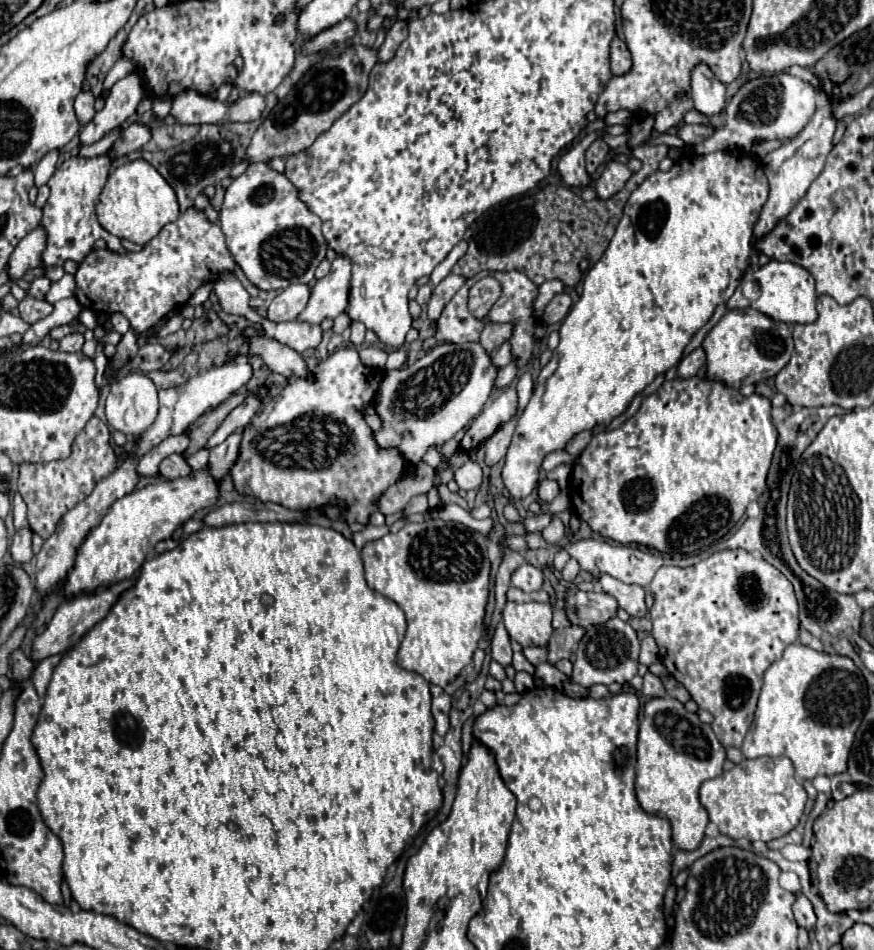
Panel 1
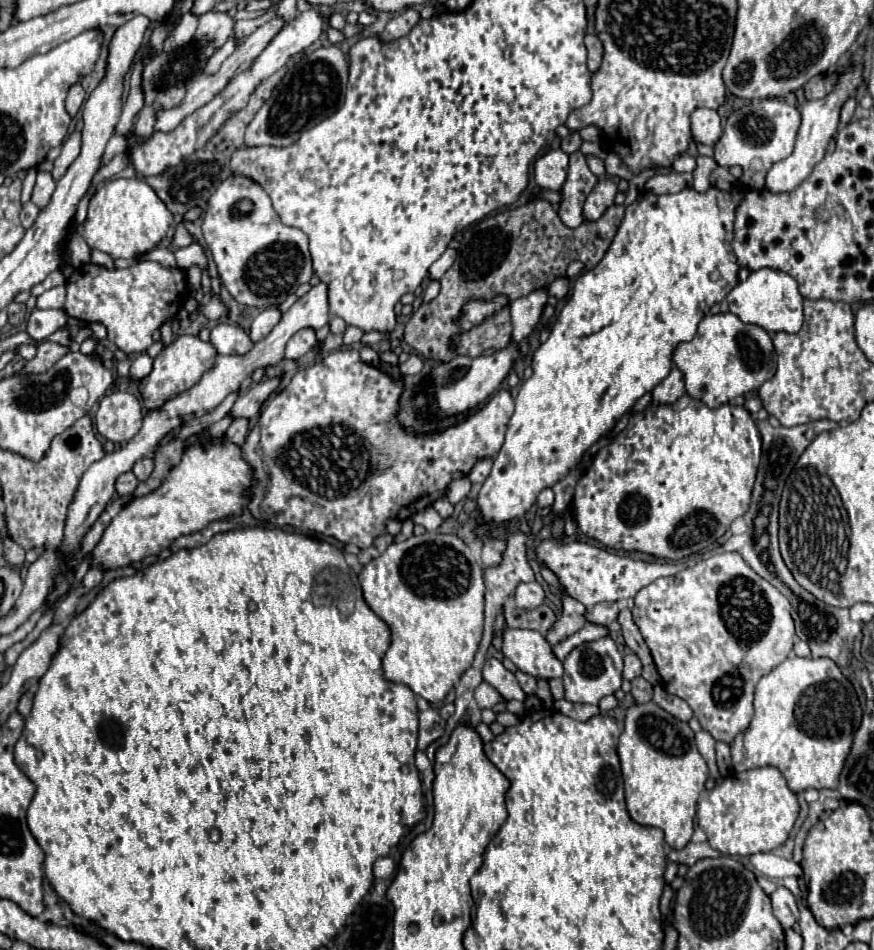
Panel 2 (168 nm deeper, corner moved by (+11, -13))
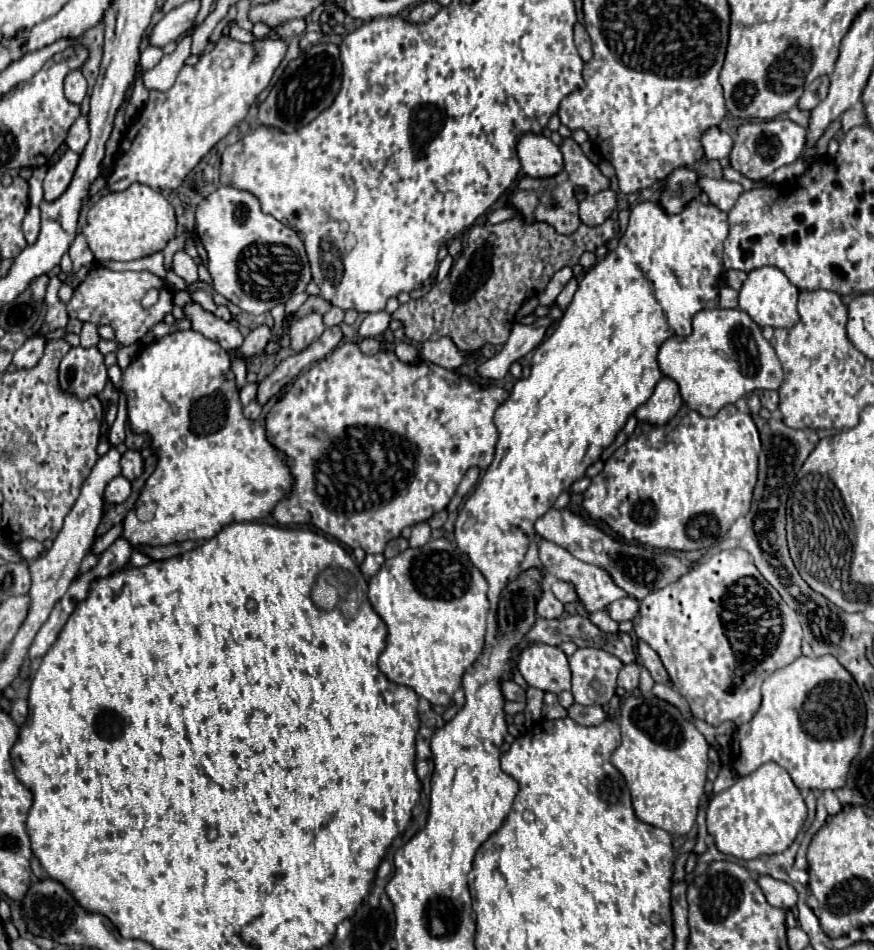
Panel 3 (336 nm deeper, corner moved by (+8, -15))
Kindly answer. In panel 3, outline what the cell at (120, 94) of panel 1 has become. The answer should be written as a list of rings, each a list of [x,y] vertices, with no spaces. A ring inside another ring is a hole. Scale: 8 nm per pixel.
[[[66,150],[64,156],[48,168],[48,174],[44,178],[44,200],[56,200],[68,188],[78,158],[80,156],[74,150]]]

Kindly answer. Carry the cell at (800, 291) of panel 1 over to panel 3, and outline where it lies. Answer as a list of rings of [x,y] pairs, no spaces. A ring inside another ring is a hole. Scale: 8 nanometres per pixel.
[[[762,266],[756,268],[748,274],[746,282],[740,288],[740,296],[738,296],[738,308],[744,310],[760,328],[764,326],[772,326],[772,328],[792,328],[794,324],[798,324],[800,316],[796,310],[798,304],[798,294],[800,290],[790,284],[790,280],[786,278],[786,274],[774,266]]]

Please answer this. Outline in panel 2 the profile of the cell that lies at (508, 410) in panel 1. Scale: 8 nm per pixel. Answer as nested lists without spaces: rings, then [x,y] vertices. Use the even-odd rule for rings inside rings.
[[[357,348],[335,350],[319,364],[299,370],[289,386],[265,404],[259,424],[249,432],[243,444],[243,458],[253,468],[253,478],[257,480],[257,486],[251,490],[251,514],[257,520],[271,520],[275,514],[283,518],[283,524],[301,532],[333,536],[343,544],[369,548],[377,536],[387,534],[387,520],[395,518],[403,522],[411,518],[417,510],[443,498],[449,490],[449,482],[455,480],[457,474],[463,478],[477,460],[495,458],[499,454],[507,422],[513,414],[509,390],[497,390],[483,408],[465,416],[459,424],[445,430],[431,430],[425,436],[407,434],[399,426],[397,412],[401,392],[403,380],[393,380],[387,372],[363,362]]]

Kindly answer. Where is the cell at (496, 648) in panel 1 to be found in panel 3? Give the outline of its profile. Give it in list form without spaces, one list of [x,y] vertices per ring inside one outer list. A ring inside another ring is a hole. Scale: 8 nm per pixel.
[[[502,680],[500,688],[502,688],[502,694],[504,694],[506,700],[514,700],[514,702],[524,702],[526,700],[524,690],[514,680]]]

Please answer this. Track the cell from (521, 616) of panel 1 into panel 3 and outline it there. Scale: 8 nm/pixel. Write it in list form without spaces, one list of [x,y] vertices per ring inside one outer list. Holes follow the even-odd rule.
[[[530,644],[530,646],[526,646],[518,654],[518,670],[530,686],[540,688],[544,692],[560,694],[562,690],[570,690],[568,660],[566,660],[566,654],[558,646],[548,646],[548,644]]]

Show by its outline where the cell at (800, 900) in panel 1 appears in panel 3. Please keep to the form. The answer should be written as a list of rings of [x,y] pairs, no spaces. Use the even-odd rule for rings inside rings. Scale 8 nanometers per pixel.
[[[760,876],[758,878],[758,884],[766,896],[766,900],[776,906],[776,908],[782,908],[782,910],[792,910],[796,908],[796,900],[798,900],[798,894],[796,890],[782,882],[782,880],[774,880],[770,876]]]

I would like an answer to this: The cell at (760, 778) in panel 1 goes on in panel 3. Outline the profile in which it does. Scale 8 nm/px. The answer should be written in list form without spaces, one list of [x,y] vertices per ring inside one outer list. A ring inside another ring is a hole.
[[[774,762],[762,764],[752,774],[738,778],[734,786],[716,794],[706,810],[708,834],[714,838],[716,848],[742,860],[784,852],[794,842],[804,820],[806,804],[798,788],[790,774]]]

